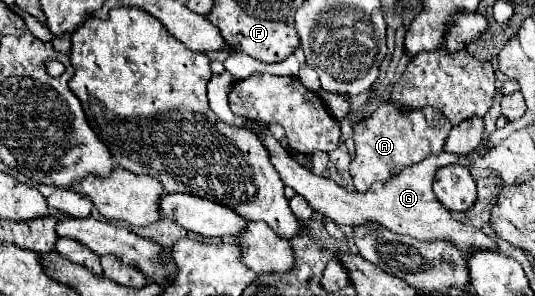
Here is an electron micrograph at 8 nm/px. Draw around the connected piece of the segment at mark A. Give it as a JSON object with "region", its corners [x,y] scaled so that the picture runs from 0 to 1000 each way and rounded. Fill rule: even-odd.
{"region":[[[714,351],[695,392],[662,419],[665,534],[654,554],[654,595],[669,649],[688,649],[699,615],[721,615],[748,574],[789,547],[796,527],[830,514],[830,480],[845,419],[830,385],[807,358],[793,358],[774,378],[748,378],[736,351]]]}

